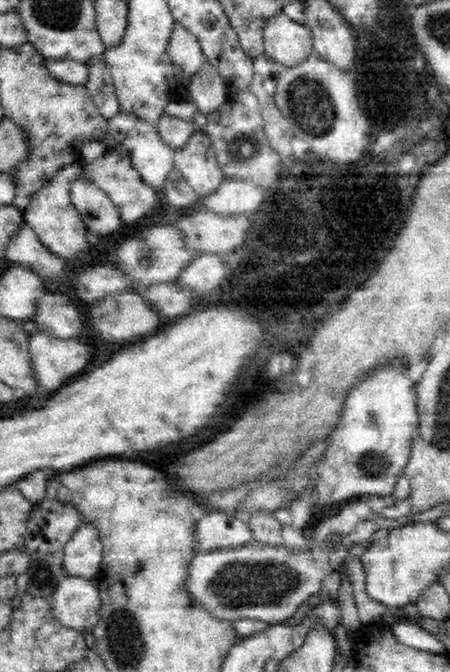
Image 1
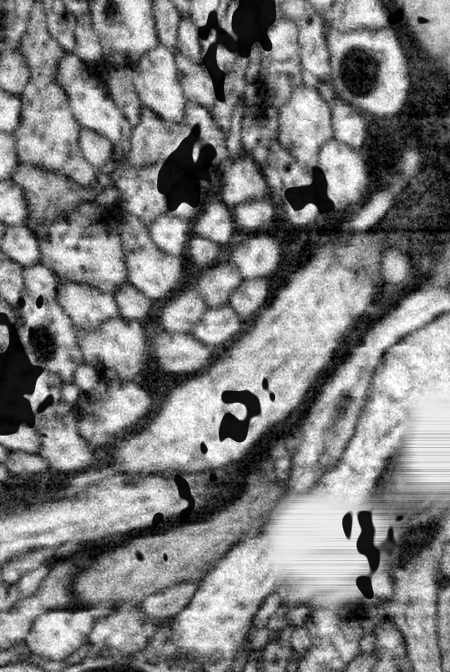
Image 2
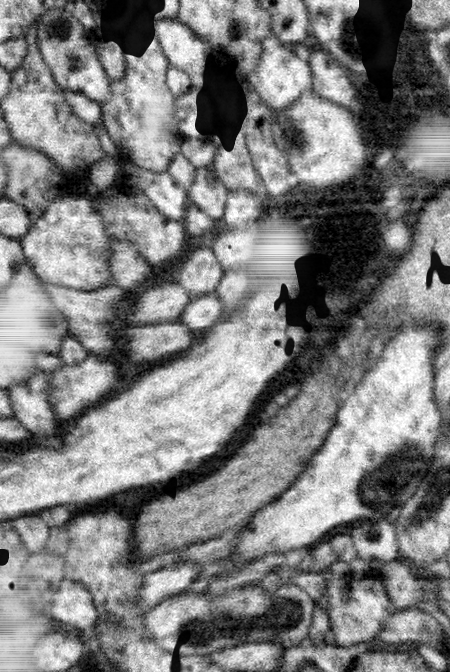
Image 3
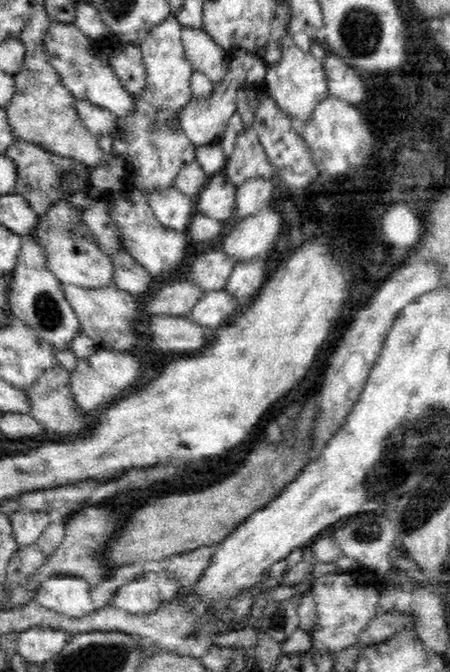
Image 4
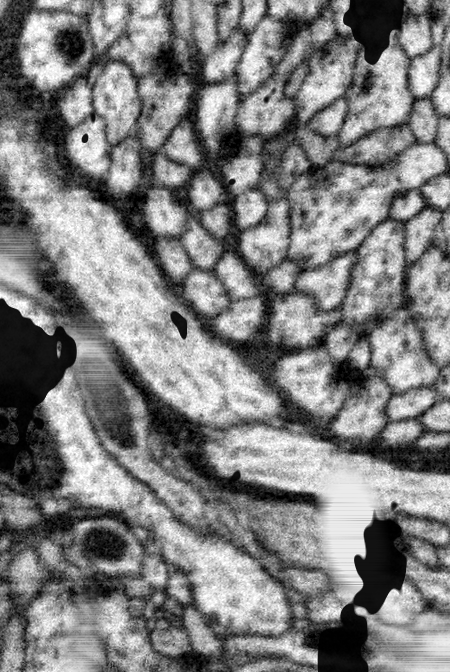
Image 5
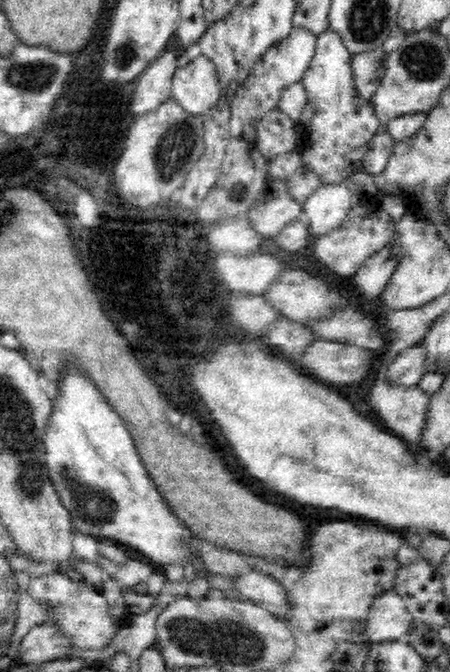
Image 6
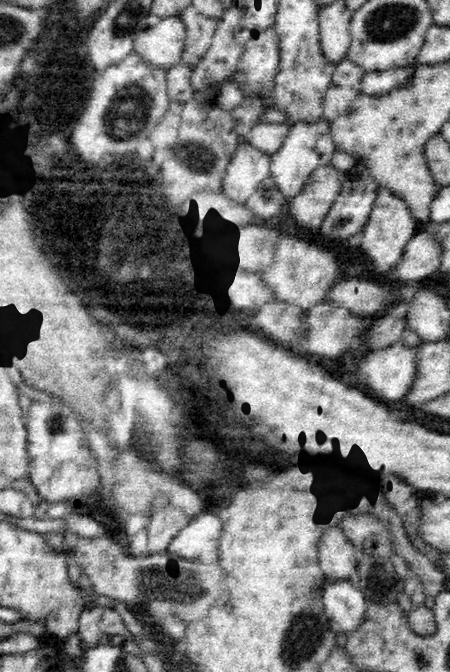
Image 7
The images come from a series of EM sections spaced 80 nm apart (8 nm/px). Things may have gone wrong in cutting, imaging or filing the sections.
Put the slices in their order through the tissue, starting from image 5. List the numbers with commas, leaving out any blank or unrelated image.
5, 2, 4, 3, 6, 1, 7

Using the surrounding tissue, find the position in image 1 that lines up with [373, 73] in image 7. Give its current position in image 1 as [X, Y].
[66, 61]

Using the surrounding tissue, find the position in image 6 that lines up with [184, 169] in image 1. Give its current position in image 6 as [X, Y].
[298, 215]

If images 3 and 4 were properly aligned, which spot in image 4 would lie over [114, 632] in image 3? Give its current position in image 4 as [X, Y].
[115, 623]

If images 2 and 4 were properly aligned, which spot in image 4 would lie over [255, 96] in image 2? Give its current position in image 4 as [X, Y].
[257, 66]

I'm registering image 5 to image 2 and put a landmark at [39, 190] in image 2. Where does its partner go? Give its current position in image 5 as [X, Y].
[393, 153]

